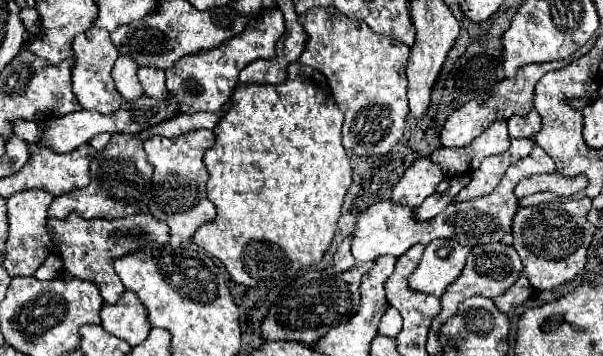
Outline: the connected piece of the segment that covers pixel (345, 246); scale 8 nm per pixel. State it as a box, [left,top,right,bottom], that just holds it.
[332,238,356,272]

